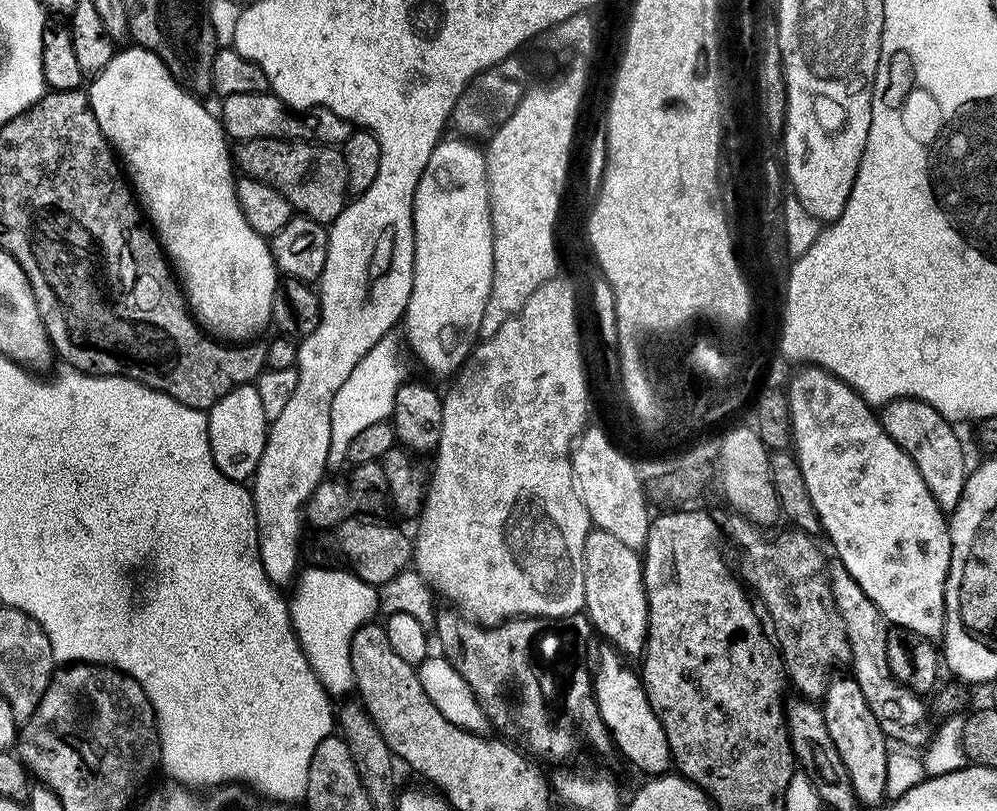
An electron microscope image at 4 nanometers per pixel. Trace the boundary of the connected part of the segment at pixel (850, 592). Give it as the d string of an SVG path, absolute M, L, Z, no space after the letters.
M833 563L828 570L828 581L834 594L834 602L838 606L838 614L842 614L842 626L846 626L846 638L850 642L850 675L858 682L858 690L862 690L862 698L866 698L866 706L870 706L874 718L878 718L878 726L882 726L889 741L907 746L909 749L923 749L930 740L928 728L928 712L917 693L902 686L890 670L890 658L886 658L886 638L889 623L870 598L866 598L866 590L850 578L846 566Z

